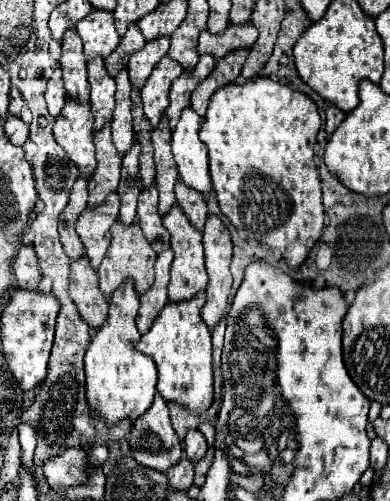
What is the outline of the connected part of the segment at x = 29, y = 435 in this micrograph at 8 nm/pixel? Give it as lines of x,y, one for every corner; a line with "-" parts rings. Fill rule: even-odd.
24,422
17,426
19,431
19,441
22,449
21,461
24,468
34,474
33,455
36,448
36,430
30,422

